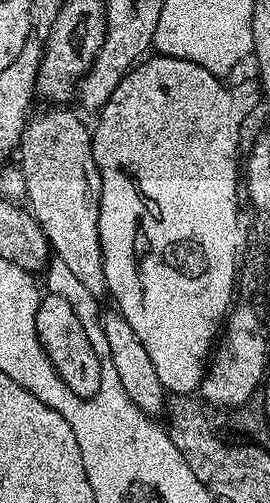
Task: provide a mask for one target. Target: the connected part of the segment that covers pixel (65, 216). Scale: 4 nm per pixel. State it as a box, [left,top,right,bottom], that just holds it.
[18,106,108,297]

